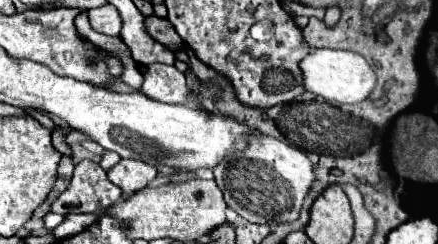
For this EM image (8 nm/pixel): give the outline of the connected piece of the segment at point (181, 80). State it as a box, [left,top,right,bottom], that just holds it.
[143,64,191,104]

